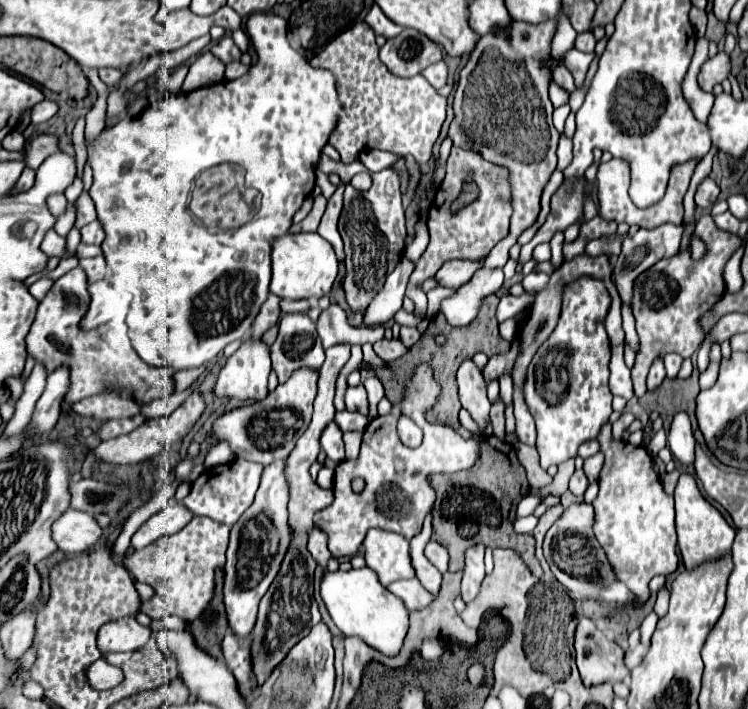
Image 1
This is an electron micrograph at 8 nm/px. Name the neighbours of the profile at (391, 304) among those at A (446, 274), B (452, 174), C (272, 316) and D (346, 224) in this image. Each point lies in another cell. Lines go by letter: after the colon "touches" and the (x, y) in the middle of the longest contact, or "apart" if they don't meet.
A: apart
B: touches (409, 279)
C: apart
D: touches (382, 284)

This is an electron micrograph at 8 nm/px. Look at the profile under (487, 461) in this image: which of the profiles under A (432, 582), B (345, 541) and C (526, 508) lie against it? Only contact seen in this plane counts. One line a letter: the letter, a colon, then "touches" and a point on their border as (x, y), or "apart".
A: touches (432, 525)
B: touches (453, 473)
C: touches (518, 502)

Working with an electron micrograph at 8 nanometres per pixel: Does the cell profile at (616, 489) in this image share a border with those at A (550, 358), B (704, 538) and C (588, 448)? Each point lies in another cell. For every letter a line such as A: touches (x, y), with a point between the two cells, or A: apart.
A: touches (601, 429)
B: touches (676, 529)
C: touches (599, 444)

